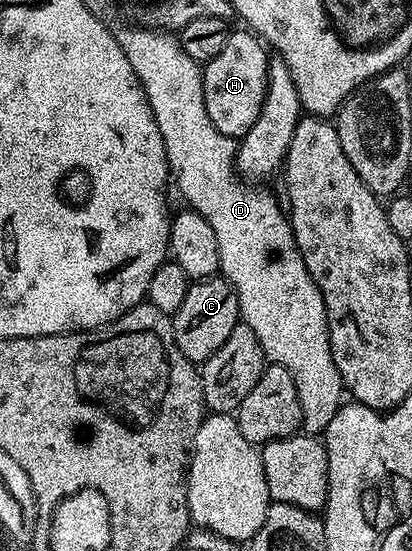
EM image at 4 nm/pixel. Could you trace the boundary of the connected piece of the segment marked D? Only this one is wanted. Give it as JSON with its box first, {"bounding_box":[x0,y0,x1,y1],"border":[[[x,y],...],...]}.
{"bounding_box":[116,24,343,436],"border":[[[141,24],[118,29],[116,36],[119,48],[123,48],[123,56],[127,56],[131,68],[135,68],[135,76],[139,76],[139,84],[145,90],[149,107],[155,116],[159,136],[163,136],[163,148],[167,152],[172,181],[175,186],[177,182],[182,196],[189,201],[186,202],[188,209],[206,218],[215,232],[215,240],[219,240],[219,274],[233,287],[240,321],[251,328],[251,332],[255,332],[266,359],[272,365],[282,366],[291,372],[291,380],[295,380],[299,404],[303,408],[301,425],[304,433],[310,436],[324,435],[327,424],[331,424],[331,416],[335,416],[343,404],[343,387],[339,368],[335,368],[335,360],[331,356],[323,296],[311,272],[307,272],[307,264],[303,264],[303,256],[293,235],[293,226],[289,223],[282,203],[280,206],[276,196],[261,187],[264,185],[250,184],[235,173],[238,143],[223,136],[223,132],[211,124],[203,104],[202,67],[191,60],[187,52],[183,52],[180,37],[169,32],[154,32]]]}

